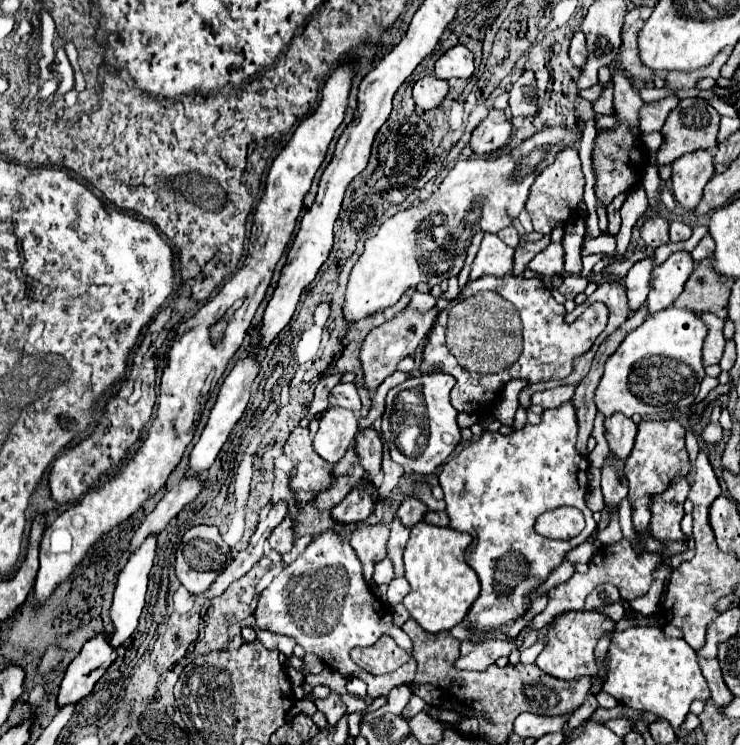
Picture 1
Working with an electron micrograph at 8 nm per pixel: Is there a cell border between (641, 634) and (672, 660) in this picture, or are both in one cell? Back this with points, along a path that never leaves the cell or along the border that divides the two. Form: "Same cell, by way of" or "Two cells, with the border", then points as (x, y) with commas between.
Same cell, by way of (658, 647)

